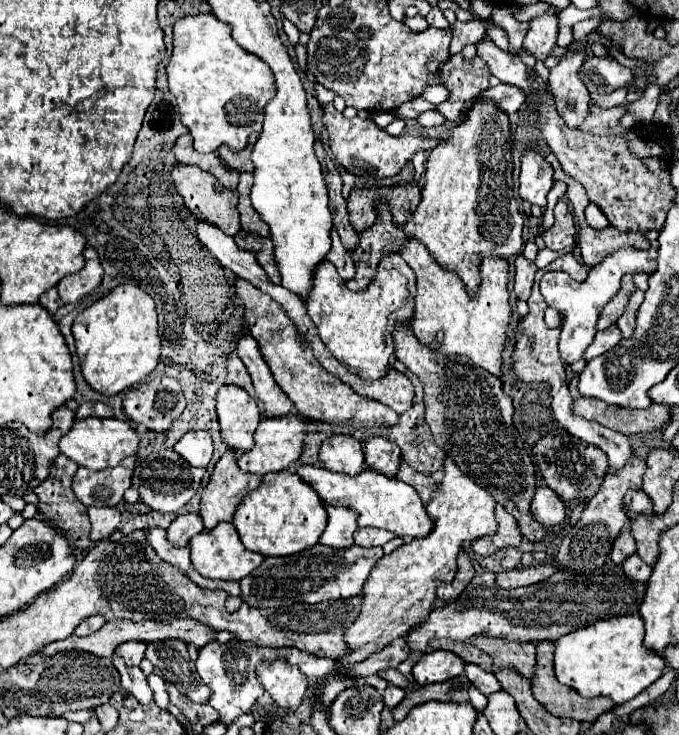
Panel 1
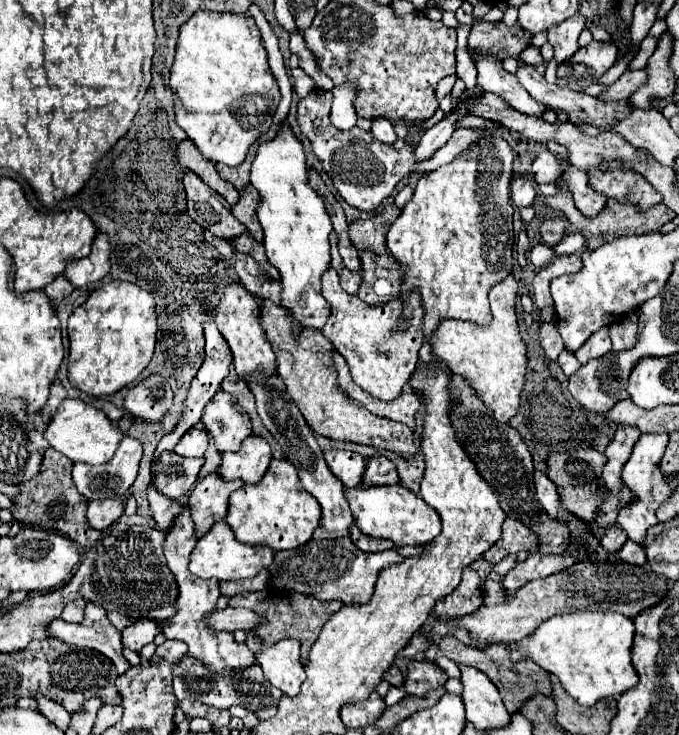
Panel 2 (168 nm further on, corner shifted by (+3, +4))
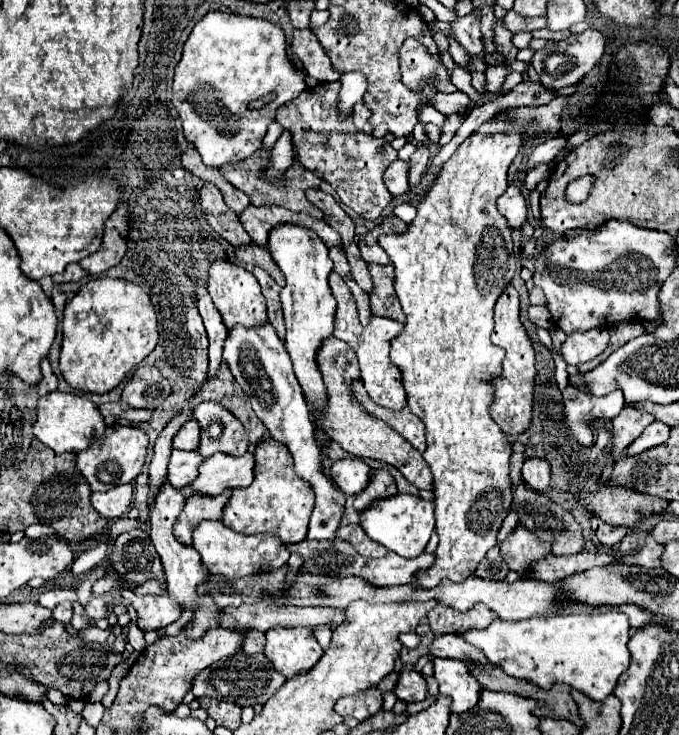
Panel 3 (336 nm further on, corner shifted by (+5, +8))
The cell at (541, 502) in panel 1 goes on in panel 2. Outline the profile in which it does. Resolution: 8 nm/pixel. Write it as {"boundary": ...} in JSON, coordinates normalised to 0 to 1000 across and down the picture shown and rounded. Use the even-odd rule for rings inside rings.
{"boundary":[[[795,641],[786,644],[786,663],[789,663],[789,676],[795,682],[795,687],[801,690],[804,701],[810,701],[810,706],[819,706],[822,701],[822,690],[825,690],[825,676],[819,668],[819,660]]]}

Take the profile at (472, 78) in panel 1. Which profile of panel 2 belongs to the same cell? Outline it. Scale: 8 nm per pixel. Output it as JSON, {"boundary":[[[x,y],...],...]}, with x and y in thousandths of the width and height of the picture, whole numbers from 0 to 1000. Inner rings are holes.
{"boundary":[[[698,31],[689,50],[689,67],[695,80],[701,75],[725,75],[742,83],[745,78],[763,78],[781,56],[781,45],[760,37],[745,37],[736,31]]]}

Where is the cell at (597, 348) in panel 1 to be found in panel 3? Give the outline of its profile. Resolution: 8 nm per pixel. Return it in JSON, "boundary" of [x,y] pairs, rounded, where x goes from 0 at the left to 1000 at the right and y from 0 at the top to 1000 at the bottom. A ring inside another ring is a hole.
{"boundary":[[[892,445],[845,453],[845,456],[834,459],[825,480],[837,497],[851,497],[851,494],[869,491],[878,483],[884,483],[892,475],[895,461],[898,461],[898,456],[895,456]]]}

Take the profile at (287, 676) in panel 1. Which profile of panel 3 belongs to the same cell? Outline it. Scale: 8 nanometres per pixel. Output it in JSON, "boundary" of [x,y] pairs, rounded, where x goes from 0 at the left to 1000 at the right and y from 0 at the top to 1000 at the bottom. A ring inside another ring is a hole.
{"boundary":[[[404,853],[392,859],[389,891],[404,902],[406,913],[418,921],[433,921],[457,913],[477,891],[462,859],[451,853]]]}

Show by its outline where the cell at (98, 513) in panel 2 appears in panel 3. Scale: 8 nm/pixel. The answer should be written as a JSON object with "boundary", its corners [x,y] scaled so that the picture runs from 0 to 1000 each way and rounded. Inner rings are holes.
{"boundary":[[[174,660],[156,671],[135,671],[135,690],[156,706],[177,706],[194,687],[194,660]]]}

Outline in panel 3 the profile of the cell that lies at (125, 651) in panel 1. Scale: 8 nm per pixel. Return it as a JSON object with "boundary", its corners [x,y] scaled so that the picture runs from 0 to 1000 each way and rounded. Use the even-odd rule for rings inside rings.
{"boundary":[[[180,804],[183,812],[194,820],[203,834],[203,850],[209,859],[215,856],[242,856],[256,848],[268,837],[268,826],[247,815],[247,810],[200,810],[191,804]]]}

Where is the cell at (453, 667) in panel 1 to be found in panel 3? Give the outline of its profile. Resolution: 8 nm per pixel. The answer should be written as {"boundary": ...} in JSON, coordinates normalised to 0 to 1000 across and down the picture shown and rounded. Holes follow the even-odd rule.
{"boundary":[[[595,910],[589,916],[586,932],[580,937],[580,946],[595,954],[595,956],[610,956],[610,954],[624,954],[630,948],[630,937],[627,937],[627,927],[619,916],[607,913],[607,910]]]}

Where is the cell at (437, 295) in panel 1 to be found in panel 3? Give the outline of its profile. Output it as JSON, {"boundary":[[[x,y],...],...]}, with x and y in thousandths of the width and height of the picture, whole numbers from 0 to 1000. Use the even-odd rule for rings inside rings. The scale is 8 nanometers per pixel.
{"boundary":[[[754,388],[742,393],[742,399],[730,410],[730,442],[725,453],[725,467],[736,469],[745,478],[742,494],[739,494],[739,510],[728,518],[730,540],[722,554],[722,565],[728,573],[739,581],[742,589],[748,592],[766,592],[778,586],[784,576],[784,551],[786,551],[786,516],[789,516],[789,486],[786,486],[786,472],[781,467],[781,459],[766,439],[766,420],[763,420],[763,399]]]}

